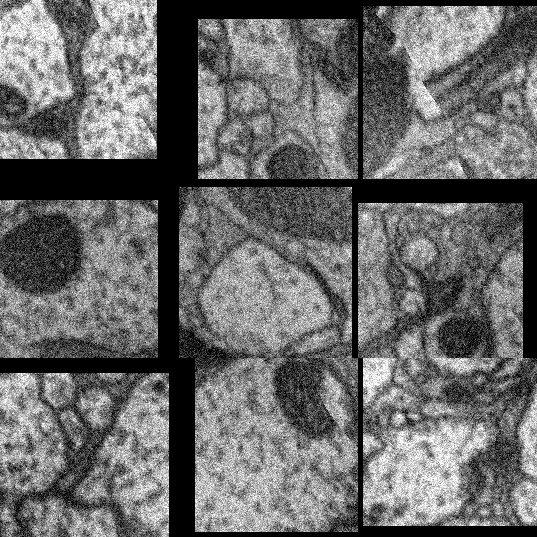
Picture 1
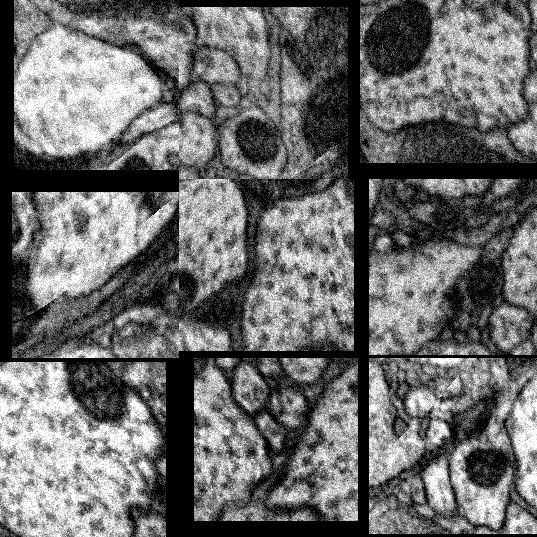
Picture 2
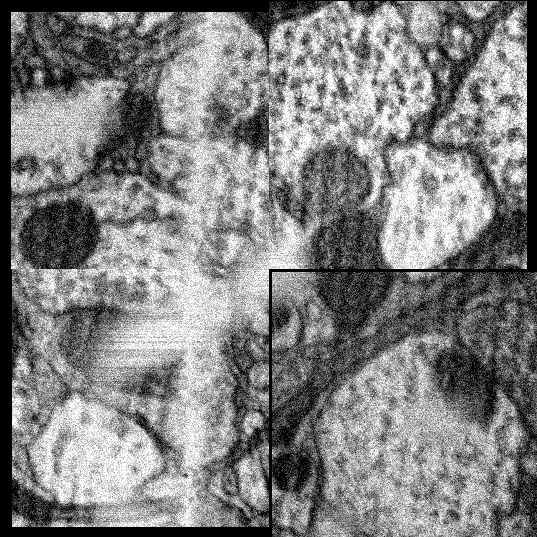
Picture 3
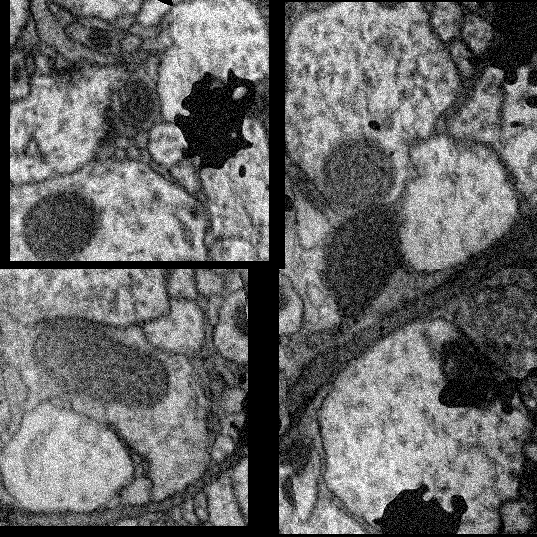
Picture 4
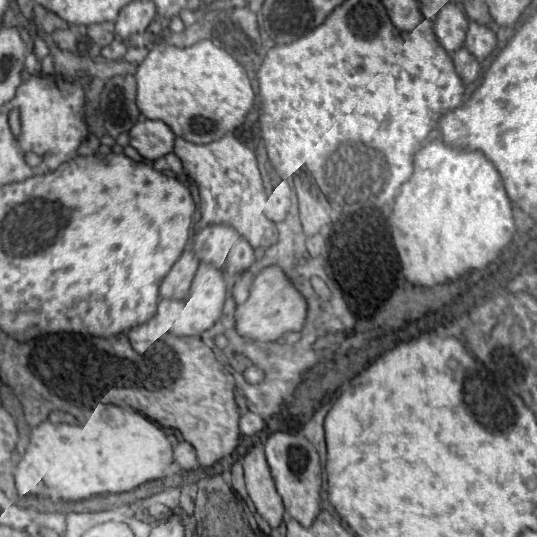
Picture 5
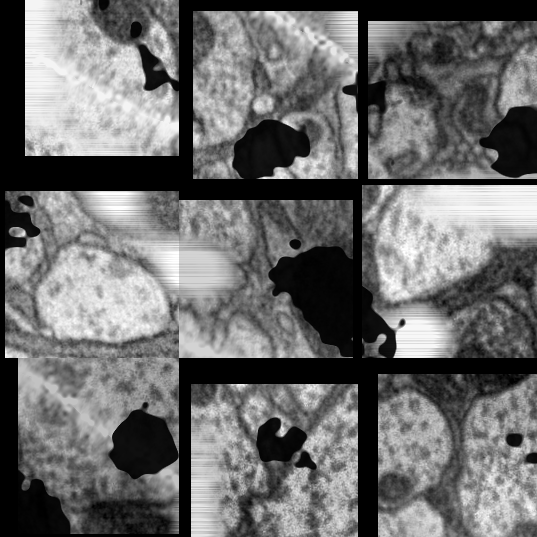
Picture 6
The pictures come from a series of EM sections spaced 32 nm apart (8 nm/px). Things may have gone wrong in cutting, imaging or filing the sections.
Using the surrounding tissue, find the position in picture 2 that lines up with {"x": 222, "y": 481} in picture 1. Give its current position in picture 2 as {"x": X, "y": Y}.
{"x": 13, "y": 457}

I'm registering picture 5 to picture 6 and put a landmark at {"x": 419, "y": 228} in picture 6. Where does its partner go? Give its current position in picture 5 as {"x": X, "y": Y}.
{"x": 434, "y": 212}

